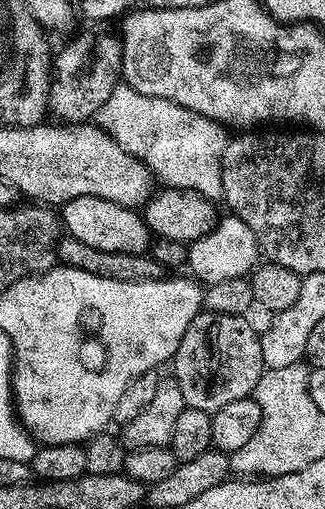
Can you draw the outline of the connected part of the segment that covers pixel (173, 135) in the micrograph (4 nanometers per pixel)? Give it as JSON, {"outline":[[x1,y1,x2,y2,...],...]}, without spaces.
{"outline":[[119,85,107,97,104,107,100,107,95,116,96,126,101,127,127,153,141,159,166,188,178,187,184,191,198,191,211,200,222,198,221,158,225,152,227,131,222,124,203,117,183,105,175,105,166,99,152,99,128,85]]}

